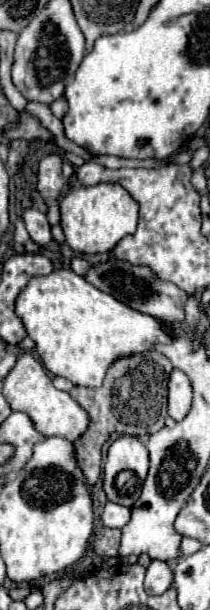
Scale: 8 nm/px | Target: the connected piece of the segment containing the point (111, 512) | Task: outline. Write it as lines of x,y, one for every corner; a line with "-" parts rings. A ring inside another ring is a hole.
107,501
105,509
103,509
103,515
101,515
101,521
105,527
125,527
131,519
131,509
129,507
123,507
123,505
117,505
117,503
111,503

